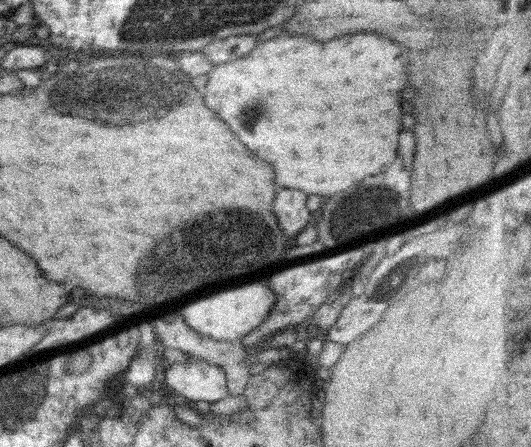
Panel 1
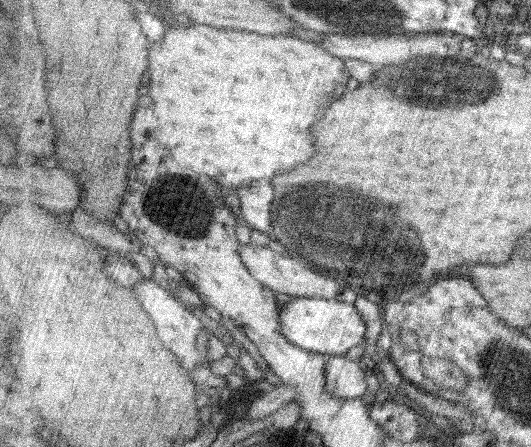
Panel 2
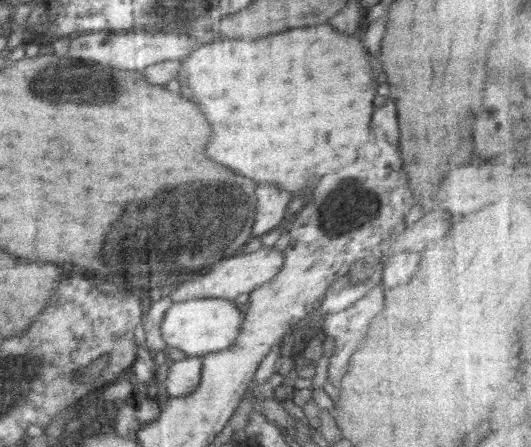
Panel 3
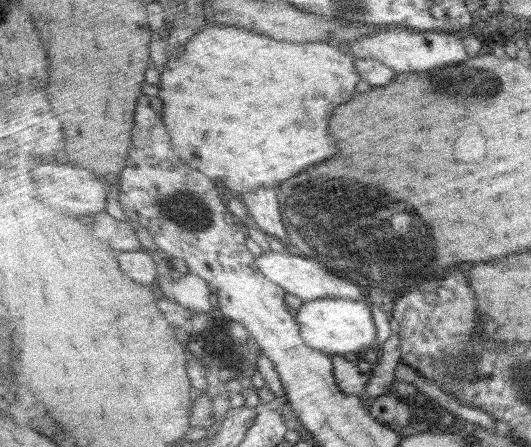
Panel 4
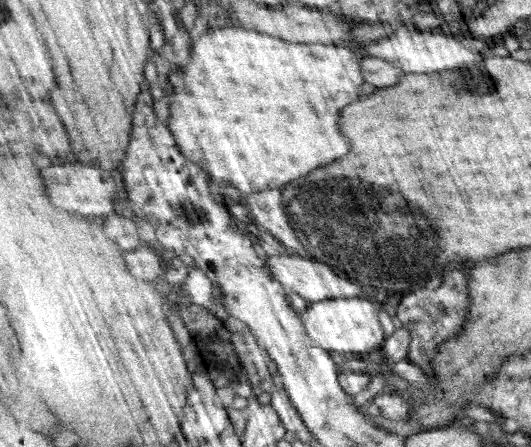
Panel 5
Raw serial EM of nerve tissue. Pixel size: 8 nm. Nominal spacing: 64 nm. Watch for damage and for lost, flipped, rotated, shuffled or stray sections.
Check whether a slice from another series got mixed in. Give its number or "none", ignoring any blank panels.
none

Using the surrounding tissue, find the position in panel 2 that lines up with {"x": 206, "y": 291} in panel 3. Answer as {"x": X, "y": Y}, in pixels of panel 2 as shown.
{"x": 324, "y": 291}

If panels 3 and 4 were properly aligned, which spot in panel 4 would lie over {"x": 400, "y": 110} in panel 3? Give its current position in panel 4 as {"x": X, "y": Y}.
{"x": 130, "y": 110}

